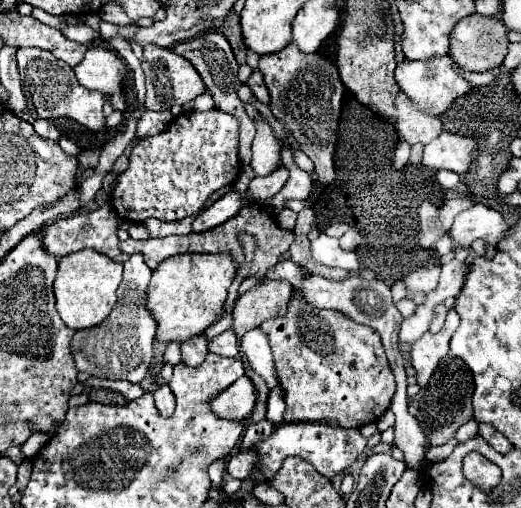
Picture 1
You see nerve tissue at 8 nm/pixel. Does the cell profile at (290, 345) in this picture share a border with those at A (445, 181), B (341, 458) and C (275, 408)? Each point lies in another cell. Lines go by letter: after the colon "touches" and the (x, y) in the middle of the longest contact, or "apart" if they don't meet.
A: apart
B: touches (321, 422)
C: touches (284, 400)

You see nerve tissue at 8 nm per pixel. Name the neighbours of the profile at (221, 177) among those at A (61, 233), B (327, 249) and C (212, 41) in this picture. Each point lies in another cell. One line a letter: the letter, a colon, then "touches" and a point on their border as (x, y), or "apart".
A: touches (114, 210)
B: apart
C: touches (238, 131)

